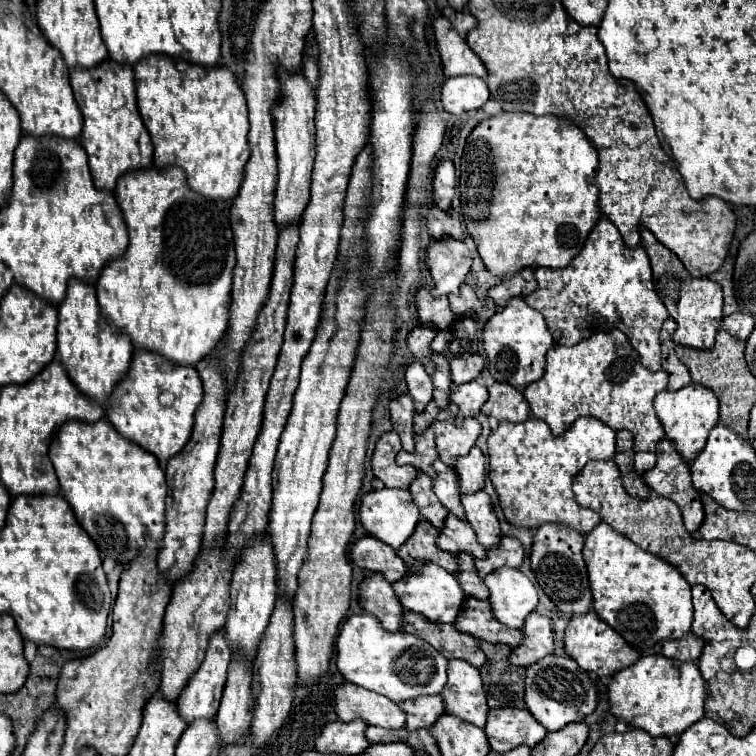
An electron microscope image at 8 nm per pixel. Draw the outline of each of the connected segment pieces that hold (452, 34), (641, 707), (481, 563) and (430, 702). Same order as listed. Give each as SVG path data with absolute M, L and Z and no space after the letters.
M440 16L434 20L434 36L438 44L438 52L442 58L442 68L444 76L478 76L484 78L488 76L484 62L472 52L472 48L466 44L464 36L460 36L450 22Z
M662 654L642 656L634 666L614 674L608 686L612 712L634 728L642 728L652 736L678 736L704 716L708 684L696 662L678 662Z
M504 536L496 548L490 548L486 552L488 552L486 560L476 560L476 570L482 578L486 578L490 572L502 566L520 568L520 564L524 562L524 546L518 538Z
M426 696L400 702L402 710L406 712L406 730L430 728L442 714L444 714L444 700L442 696Z

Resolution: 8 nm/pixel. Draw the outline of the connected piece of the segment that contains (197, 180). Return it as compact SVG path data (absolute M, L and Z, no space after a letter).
M148 58L148 62L140 62L134 66L134 74L138 112L154 144L154 166L158 170L164 170L168 166L182 168L186 172L188 186L206 200L232 200L238 194L238 186L242 182L242 174L250 156L246 142L246 98L242 90L238 90L234 74L222 68L206 70L188 62L174 62L174 58Z

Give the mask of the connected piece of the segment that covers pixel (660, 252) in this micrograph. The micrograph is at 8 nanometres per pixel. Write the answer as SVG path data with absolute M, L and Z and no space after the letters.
M642 226L640 234L642 234L642 248L650 256L656 292L658 292L660 300L664 302L664 306L668 308L670 316L678 324L672 340L676 344L692 346L692 348L700 348L700 350L712 348L714 336L722 322L722 288L720 288L720 284L710 278L692 278L688 274L688 270L684 268L684 264L678 260L678 256L674 252L670 252L664 244L660 244L648 228Z

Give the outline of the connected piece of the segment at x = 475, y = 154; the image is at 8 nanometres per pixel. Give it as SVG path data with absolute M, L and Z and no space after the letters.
M502 112L502 114L496 114L492 118L482 120L470 132L470 136L466 140L460 172L462 172L462 176L460 176L460 202L462 202L462 216L464 216L464 222L466 222L466 228L476 242L476 248L478 248L478 254L480 254L482 262L496 276L512 276L518 270L528 268L528 266L546 266L546 268L568 266L580 254L588 234L592 232L592 228L596 226L596 222L602 216L600 208L598 208L598 188L594 184L594 176L598 172L598 154L590 146L584 132L574 122L570 122L566 118L560 118L560 116L534 116L534 114L528 114L528 112Z

